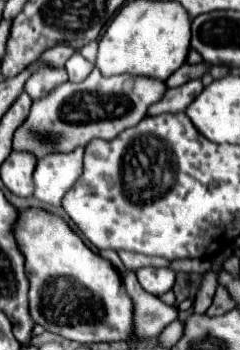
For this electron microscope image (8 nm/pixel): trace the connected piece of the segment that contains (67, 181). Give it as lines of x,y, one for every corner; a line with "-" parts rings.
75,148
69,154
45,156
37,162
33,172
35,198
41,202
61,206
65,192
77,182
83,170
83,148

